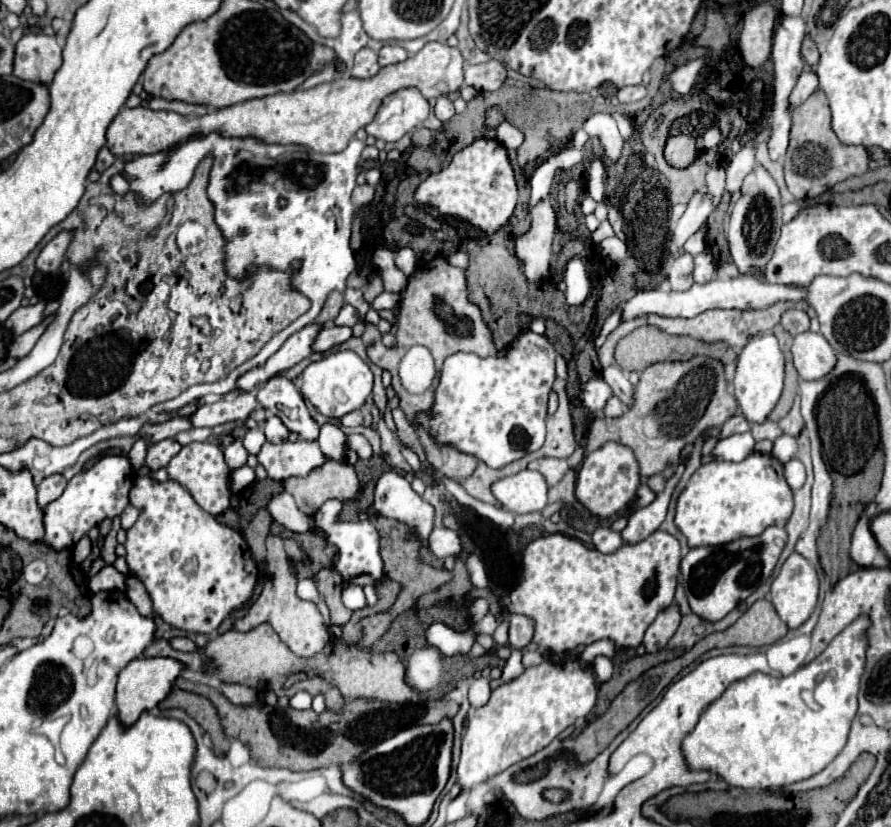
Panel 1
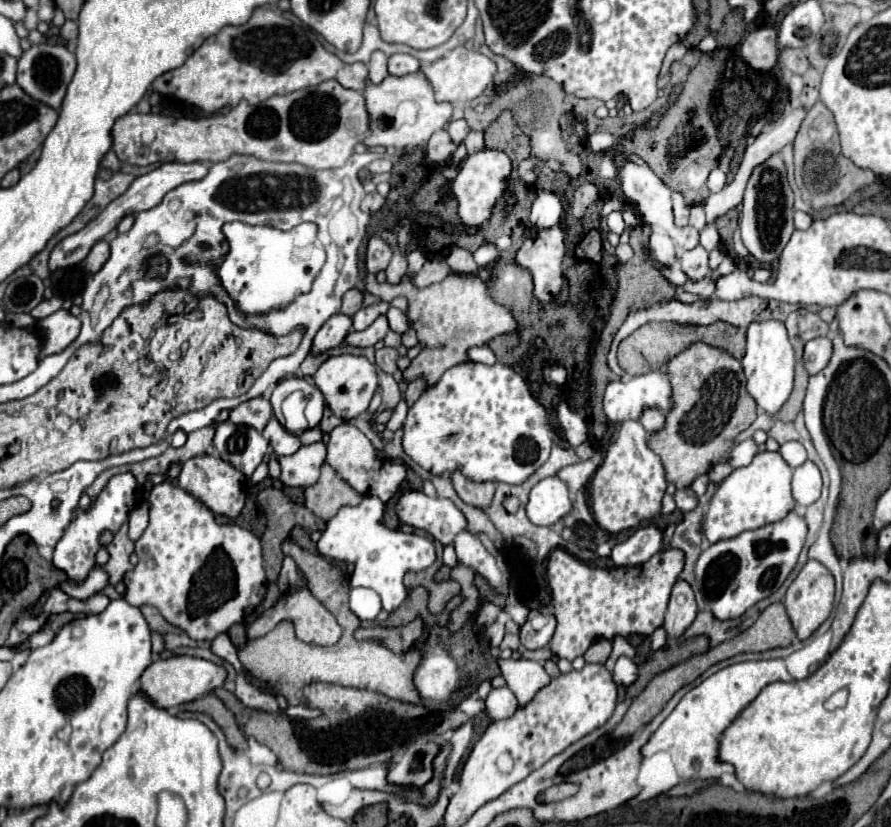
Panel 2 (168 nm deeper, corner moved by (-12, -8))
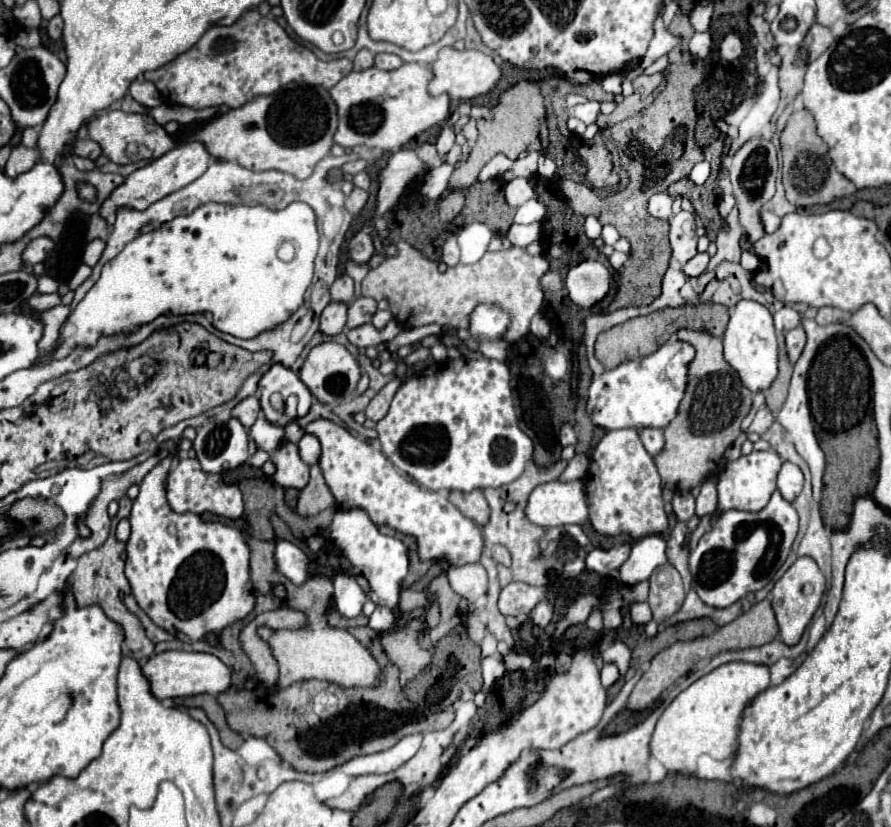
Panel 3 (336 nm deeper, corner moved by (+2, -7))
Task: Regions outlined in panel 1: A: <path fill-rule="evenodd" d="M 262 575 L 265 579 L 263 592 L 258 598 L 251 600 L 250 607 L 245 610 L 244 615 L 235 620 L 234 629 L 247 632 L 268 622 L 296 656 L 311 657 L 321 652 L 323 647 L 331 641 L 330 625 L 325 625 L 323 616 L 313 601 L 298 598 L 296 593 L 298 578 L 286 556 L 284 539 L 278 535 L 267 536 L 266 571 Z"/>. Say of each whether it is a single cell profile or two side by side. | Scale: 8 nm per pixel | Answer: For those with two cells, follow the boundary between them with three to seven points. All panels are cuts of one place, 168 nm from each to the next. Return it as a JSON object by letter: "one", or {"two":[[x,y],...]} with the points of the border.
{"A":"one"}

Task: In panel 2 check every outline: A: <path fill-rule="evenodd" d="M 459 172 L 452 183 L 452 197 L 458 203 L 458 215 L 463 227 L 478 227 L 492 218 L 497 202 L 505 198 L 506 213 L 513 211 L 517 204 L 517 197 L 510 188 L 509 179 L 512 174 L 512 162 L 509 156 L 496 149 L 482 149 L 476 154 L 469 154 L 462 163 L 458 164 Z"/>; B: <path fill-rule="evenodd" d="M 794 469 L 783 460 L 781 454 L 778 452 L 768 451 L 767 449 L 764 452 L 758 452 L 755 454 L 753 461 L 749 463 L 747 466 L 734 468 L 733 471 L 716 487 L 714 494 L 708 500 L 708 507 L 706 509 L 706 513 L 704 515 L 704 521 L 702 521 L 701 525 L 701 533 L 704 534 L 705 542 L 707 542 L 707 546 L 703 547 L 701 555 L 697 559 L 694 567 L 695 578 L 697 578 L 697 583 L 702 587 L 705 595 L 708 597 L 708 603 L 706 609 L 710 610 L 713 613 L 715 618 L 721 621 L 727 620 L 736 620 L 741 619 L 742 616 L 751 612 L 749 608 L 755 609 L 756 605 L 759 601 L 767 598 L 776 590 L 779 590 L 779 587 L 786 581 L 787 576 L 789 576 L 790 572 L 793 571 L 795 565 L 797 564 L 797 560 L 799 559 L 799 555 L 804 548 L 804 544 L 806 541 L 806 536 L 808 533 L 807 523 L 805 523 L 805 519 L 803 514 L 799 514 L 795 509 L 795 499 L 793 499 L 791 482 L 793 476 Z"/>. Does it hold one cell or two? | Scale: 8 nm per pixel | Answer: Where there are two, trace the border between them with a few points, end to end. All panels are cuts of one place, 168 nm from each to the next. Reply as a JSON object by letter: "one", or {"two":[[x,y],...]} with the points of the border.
{"A":"one","B":{"two":[[795,511],[792,510],[781,519],[761,527],[746,529],[729,539],[707,544]]}}

